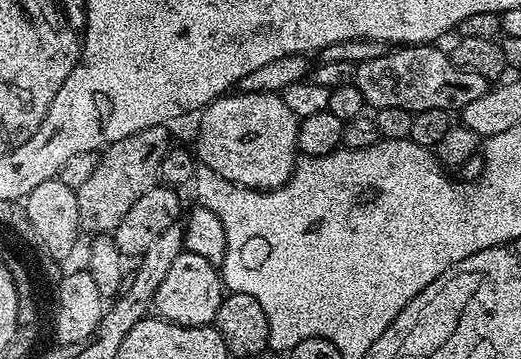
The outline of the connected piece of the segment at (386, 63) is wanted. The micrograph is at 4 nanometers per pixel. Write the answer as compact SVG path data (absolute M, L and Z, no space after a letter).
M400 45L389 49L382 57L356 64L356 88L362 93L369 108L397 107L410 112L422 109L442 109L449 113L459 112L470 101L478 101L486 93L490 81L458 69L447 50L439 51L436 45Z

